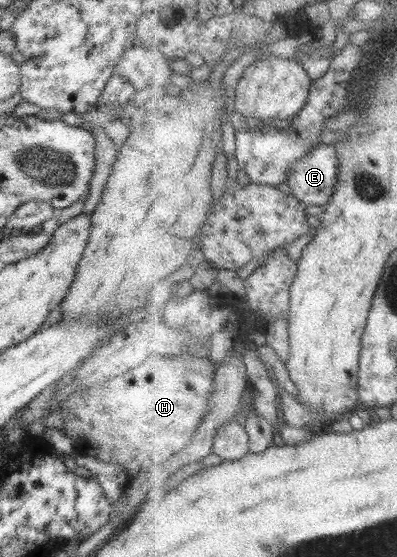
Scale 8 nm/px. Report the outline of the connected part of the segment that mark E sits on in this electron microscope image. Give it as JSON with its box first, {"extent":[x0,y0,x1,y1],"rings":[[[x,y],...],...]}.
{"extent":[287,145,339,206],"rings":[[[321,145],[291,167],[287,182],[290,192],[306,206],[325,206],[334,197],[339,169],[337,147]]]}

